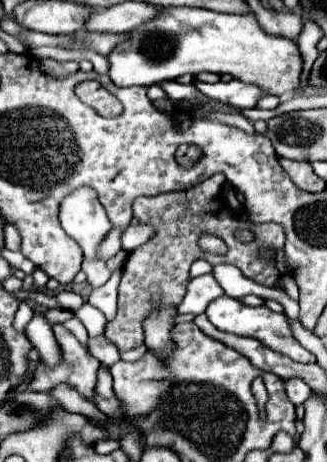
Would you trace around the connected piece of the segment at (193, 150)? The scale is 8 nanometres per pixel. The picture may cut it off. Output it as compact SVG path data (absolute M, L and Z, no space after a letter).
M181 145L179 151L177 151L177 161L179 161L181 165L189 165L189 163L193 163L197 157L199 157L199 149L197 149L197 147Z

